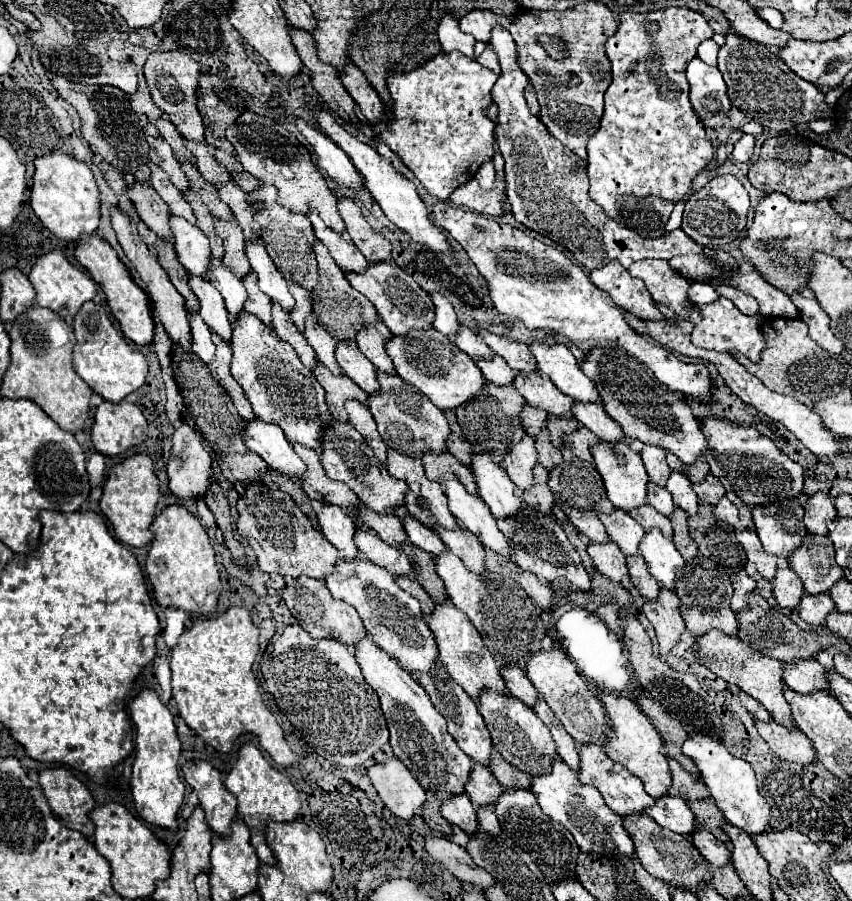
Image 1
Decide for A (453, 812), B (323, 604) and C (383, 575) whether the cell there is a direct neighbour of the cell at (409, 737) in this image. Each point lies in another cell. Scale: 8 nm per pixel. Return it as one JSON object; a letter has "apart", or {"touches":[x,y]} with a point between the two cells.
{"A":{"touches":[453,796]},"B":{"touches":[359,640]},"C":{"touches":[387,654]}}

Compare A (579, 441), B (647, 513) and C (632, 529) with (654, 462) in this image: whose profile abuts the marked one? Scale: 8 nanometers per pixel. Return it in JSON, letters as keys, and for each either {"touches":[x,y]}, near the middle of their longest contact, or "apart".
{"A":"apart","B":"apart","C":"apart"}

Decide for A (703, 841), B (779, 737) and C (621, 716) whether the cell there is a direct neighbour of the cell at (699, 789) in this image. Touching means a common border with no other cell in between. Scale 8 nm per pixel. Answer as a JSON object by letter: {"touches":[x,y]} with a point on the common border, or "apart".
{"A":"apart","B":"apart","C":{"touches":[670,774]}}

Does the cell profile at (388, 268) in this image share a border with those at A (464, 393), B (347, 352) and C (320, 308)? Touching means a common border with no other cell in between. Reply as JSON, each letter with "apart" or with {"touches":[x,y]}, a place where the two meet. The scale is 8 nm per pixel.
{"A":{"touches":[412,330]},"B":"apart","C":{"touches":[362,294]}}

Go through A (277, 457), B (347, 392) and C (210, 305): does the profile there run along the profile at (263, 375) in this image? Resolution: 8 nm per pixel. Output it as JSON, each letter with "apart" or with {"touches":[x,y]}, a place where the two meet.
{"A":{"touches":[279,427]},"B":{"touches":[325,395]},"C":{"touches":[231,333]}}

